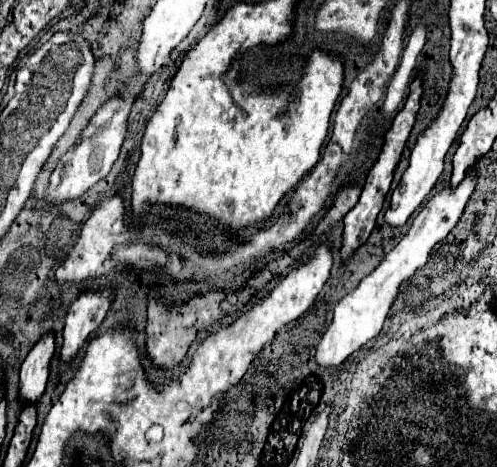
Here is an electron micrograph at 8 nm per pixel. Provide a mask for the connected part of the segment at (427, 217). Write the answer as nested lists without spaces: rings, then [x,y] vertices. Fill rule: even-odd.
[[[476,169],[468,171],[468,177],[456,189],[448,187],[448,189],[440,191],[436,197],[432,197],[424,205],[424,209],[418,213],[418,217],[414,219],[410,231],[394,247],[394,251],[390,251],[384,257],[384,261],[368,277],[364,277],[352,293],[348,293],[346,297],[342,297],[338,301],[338,305],[334,309],[334,319],[332,319],[330,327],[326,329],[326,333],[322,335],[322,341],[316,347],[316,363],[320,367],[338,367],[340,363],[346,361],[346,357],[350,357],[356,349],[360,349],[364,343],[368,343],[382,331],[382,325],[390,313],[390,307],[400,293],[400,285],[404,281],[408,281],[416,271],[426,267],[434,245],[440,243],[442,239],[446,239],[446,235],[458,223],[458,219],[464,211],[464,205],[466,205],[468,197],[472,195],[474,179],[476,179]]]

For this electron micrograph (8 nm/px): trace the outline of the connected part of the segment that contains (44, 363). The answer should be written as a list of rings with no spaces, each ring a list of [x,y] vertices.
[[[44,335],[34,349],[28,353],[20,367],[20,389],[18,401],[20,405],[38,403],[46,391],[48,381],[48,363],[54,353],[54,335]]]

